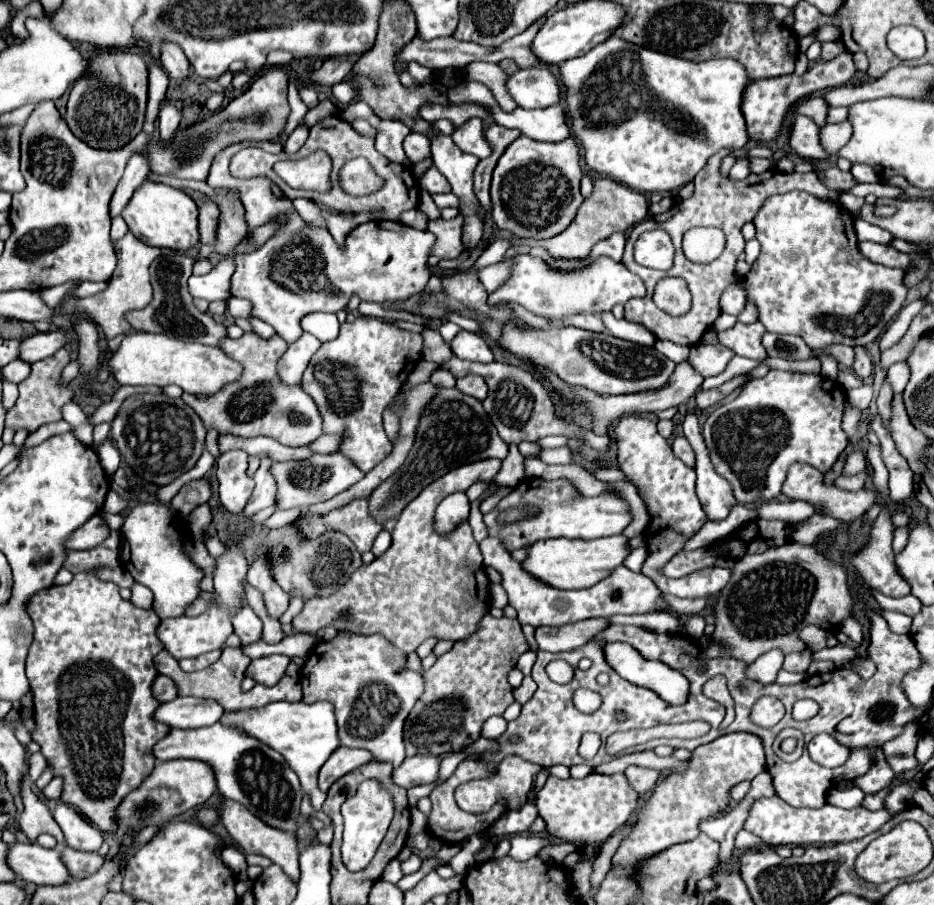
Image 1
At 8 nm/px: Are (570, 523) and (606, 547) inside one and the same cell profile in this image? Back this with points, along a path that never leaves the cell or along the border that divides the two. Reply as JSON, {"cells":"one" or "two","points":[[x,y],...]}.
{"cells":"two","points":[[530,546],[530,544],[535,544],[538,540],[545,539],[571,538],[593,540],[596,538],[615,536],[622,533]]}

